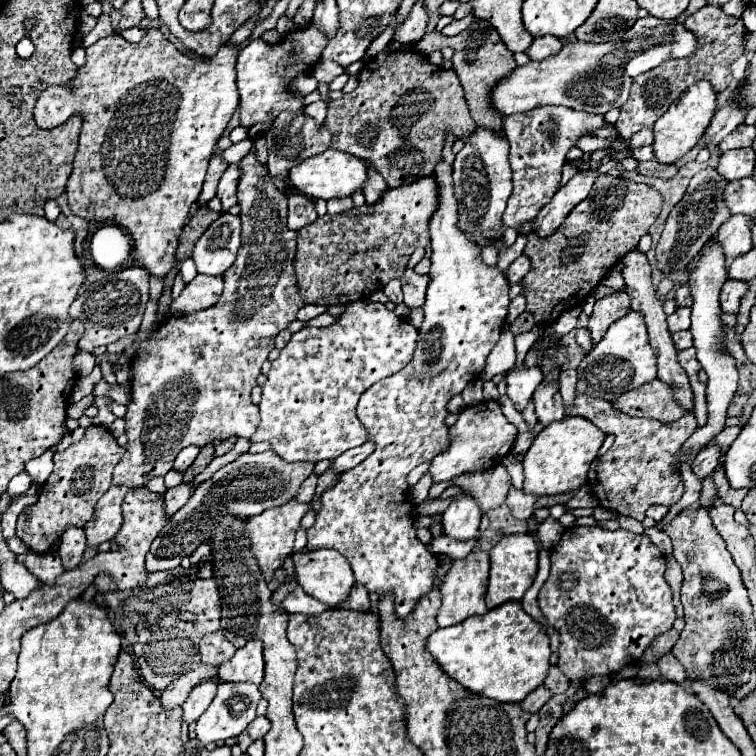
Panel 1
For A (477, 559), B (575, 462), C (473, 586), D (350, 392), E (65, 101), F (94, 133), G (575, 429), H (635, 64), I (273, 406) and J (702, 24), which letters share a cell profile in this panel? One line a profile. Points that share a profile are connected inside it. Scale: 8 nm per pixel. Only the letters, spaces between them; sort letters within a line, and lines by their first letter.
A C
B G
D I
E F
H
J

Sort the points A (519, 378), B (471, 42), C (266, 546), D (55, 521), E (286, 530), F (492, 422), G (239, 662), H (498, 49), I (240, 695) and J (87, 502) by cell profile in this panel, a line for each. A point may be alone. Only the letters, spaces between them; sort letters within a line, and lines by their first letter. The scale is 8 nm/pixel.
A
B H
C E
D J
F
G
I

